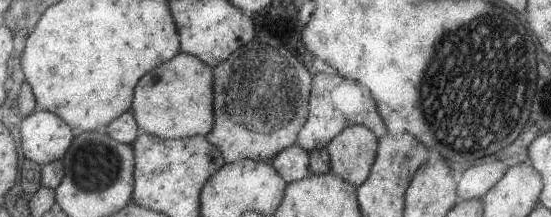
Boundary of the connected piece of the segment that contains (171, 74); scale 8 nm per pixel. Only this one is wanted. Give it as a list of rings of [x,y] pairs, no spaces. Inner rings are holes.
[[[179,52],[170,62],[146,73],[139,81],[131,111],[140,128],[166,140],[207,135],[214,129],[213,68],[194,55]]]

